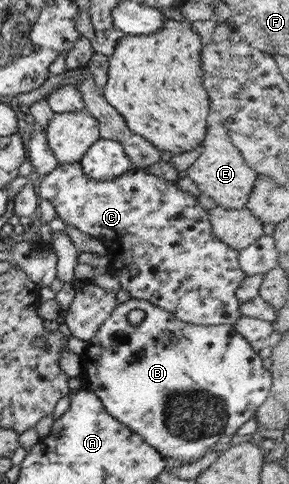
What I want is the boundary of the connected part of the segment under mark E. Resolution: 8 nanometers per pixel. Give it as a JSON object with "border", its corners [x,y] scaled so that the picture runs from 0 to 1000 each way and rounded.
{"border":[[[740,254],[713,264],[713,283],[696,298],[696,318],[651,345],[647,364],[668,372],[692,399],[744,415],[744,426],[827,434],[851,428],[858,405],[896,364],[785,289],[782,264],[765,254]]]}

